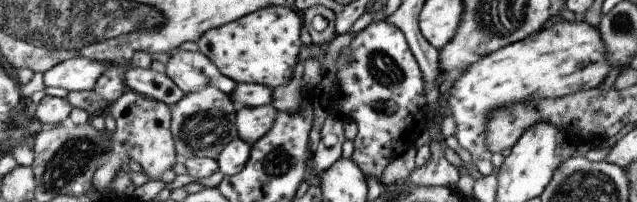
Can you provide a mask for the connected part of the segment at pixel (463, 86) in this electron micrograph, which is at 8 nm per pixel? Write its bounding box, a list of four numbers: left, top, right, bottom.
[444,19,612,176]

